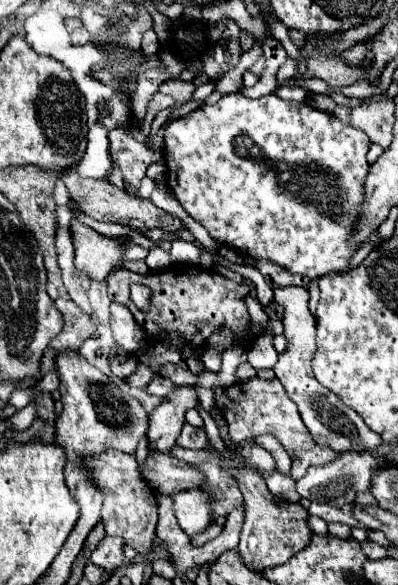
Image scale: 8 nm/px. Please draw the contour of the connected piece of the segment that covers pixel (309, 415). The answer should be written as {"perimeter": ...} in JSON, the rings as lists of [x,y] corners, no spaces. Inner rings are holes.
{"perimeter":[[[286,286],[286,288],[276,288],[274,290],[274,300],[284,306],[284,334],[288,338],[288,348],[286,352],[280,354],[274,372],[276,378],[284,384],[288,396],[294,400],[294,404],[300,410],[302,422],[310,430],[314,442],[318,446],[332,448],[338,454],[376,454],[380,456],[382,452],[382,438],[370,430],[364,420],[346,404],[338,400],[336,394],[326,390],[324,386],[318,384],[318,380],[312,374],[312,354],[316,352],[316,324],[314,318],[308,310],[308,290],[300,286]]]}

